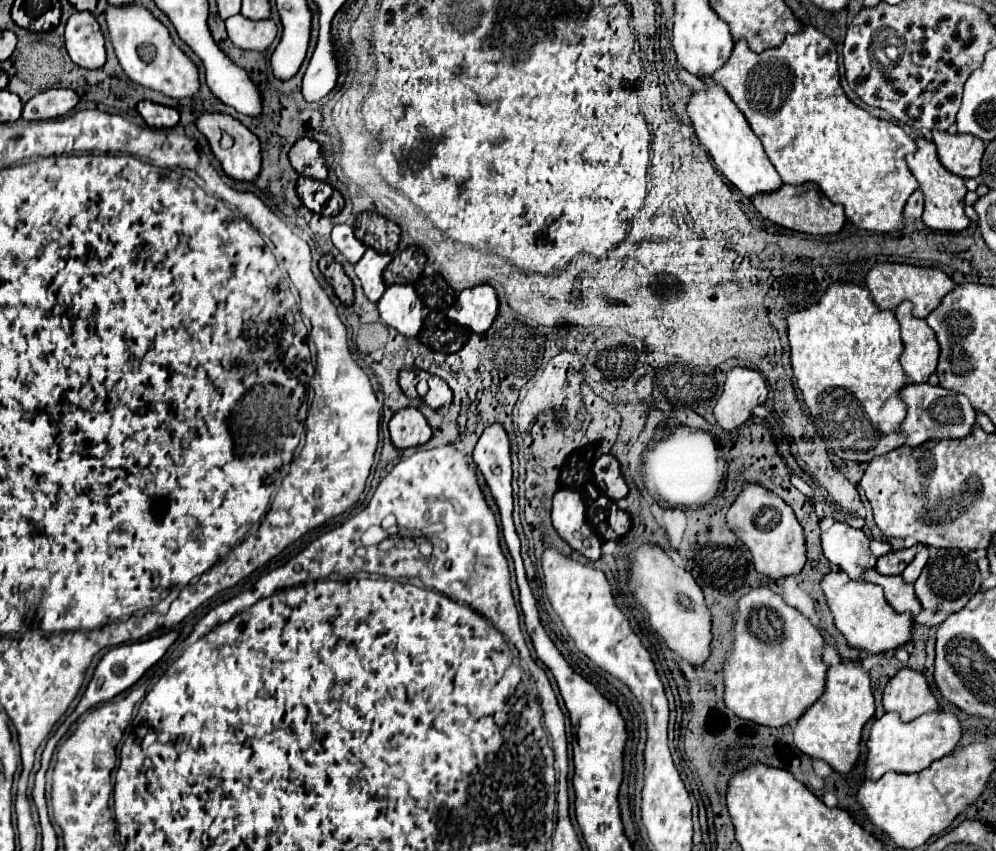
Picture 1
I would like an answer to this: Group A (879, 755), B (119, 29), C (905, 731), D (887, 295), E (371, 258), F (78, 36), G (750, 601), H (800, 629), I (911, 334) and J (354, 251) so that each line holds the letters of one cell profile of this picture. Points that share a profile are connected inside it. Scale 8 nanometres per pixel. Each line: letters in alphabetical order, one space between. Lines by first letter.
A C
B
D
E
F
G H
I
J

